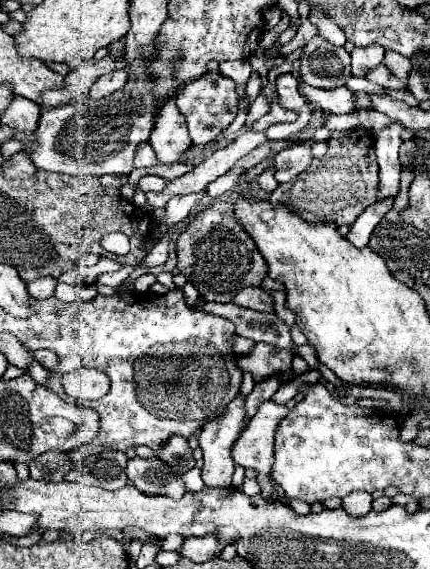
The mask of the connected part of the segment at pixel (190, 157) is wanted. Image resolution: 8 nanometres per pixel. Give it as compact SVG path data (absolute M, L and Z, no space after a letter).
M211 141L211 143L207 143L207 145L191 145L191 147L179 157L179 163L193 167L193 165L205 161L205 157L209 157L215 147L217 147L217 141Z

